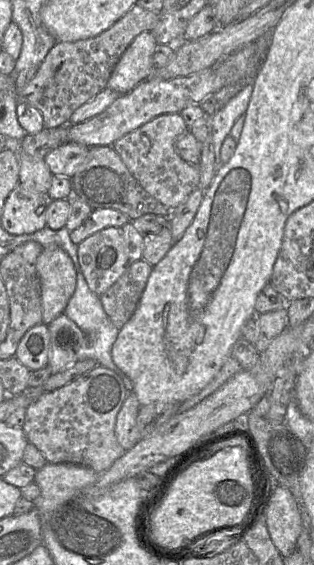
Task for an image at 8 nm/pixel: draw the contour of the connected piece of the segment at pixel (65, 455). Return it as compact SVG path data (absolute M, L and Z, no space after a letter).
M96 366L65 386L37 396L26 409L22 430L28 443L34 445L48 463L75 464L102 473L126 452L117 441L115 423L127 395L128 391L123 380L115 372Z

